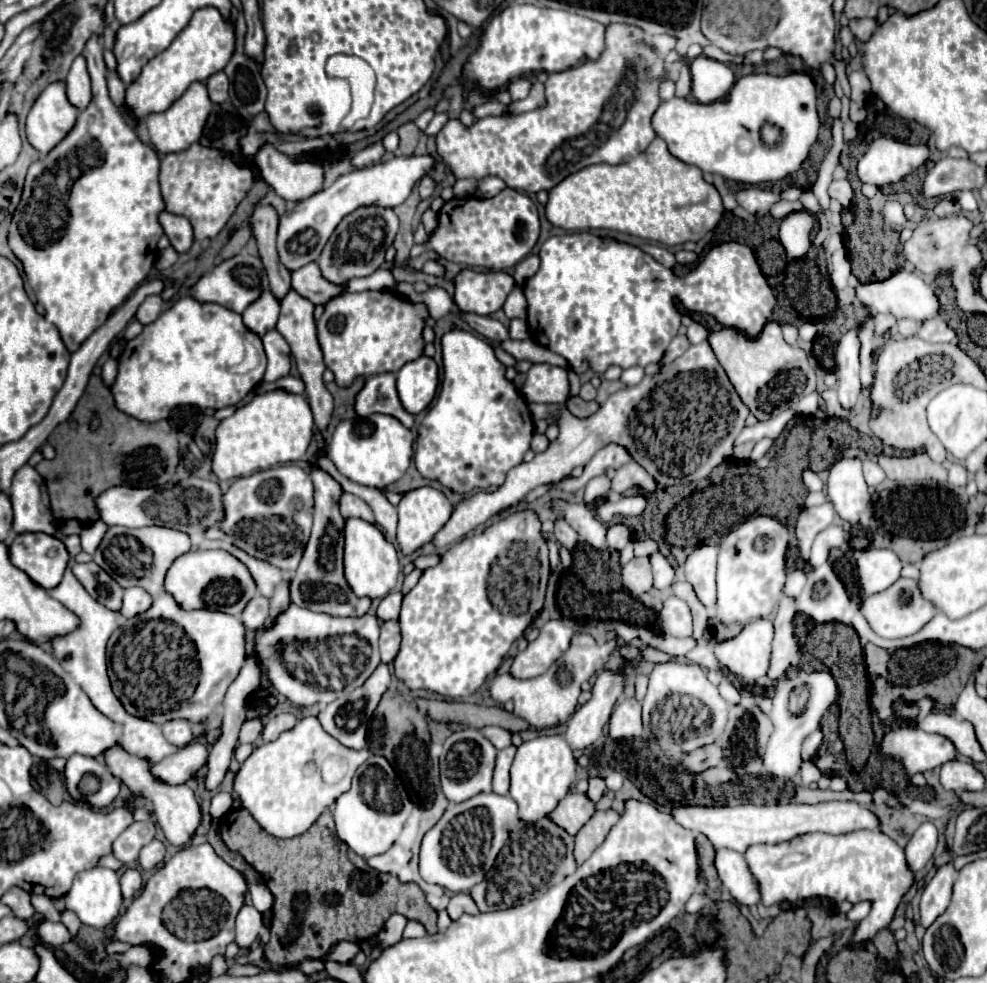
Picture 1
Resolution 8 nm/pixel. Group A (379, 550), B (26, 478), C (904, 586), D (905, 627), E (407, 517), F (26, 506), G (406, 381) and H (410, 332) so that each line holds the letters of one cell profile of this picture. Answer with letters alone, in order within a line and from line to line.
A
B F
C D
E
G
H

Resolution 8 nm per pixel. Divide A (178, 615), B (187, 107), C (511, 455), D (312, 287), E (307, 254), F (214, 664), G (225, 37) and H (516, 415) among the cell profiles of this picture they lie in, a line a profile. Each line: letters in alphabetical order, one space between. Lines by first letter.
A F
B
C H
D
E
G

